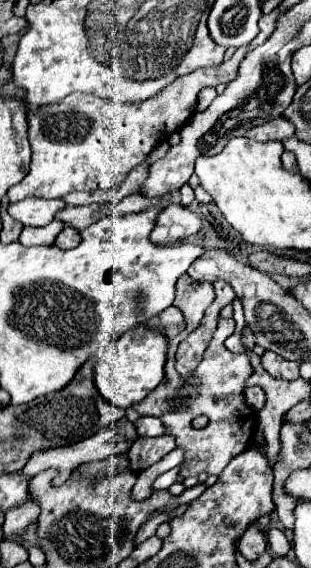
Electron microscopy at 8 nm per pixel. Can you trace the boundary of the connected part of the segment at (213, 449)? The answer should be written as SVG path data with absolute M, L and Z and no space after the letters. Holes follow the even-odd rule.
M219 319L217 331L205 349L203 361L199 367L183 381L183 377L175 371L175 351L183 333L167 341L167 365L165 365L165 379L145 397L141 403L135 403L133 409L140 416L151 416L161 419L167 435L173 435L177 441L177 449L185 447L185 455L181 461L181 477L191 477L199 473L207 475L221 475L227 463L247 449L253 441L253 433L257 429L257 411L253 411L245 397L245 381L253 375L253 367L247 355L231 353L225 349L225 340L235 331L233 319ZM199 415L209 417L209 425L201 431L191 427L191 421Z

